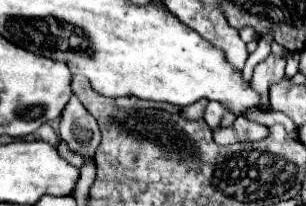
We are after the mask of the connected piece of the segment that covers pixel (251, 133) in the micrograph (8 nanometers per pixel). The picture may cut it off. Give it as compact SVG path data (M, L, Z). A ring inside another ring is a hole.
M238 117L232 127L226 129L216 129L214 131L214 141L218 145L230 145L236 141L260 141L268 135L268 129L256 121L250 121L246 117Z

